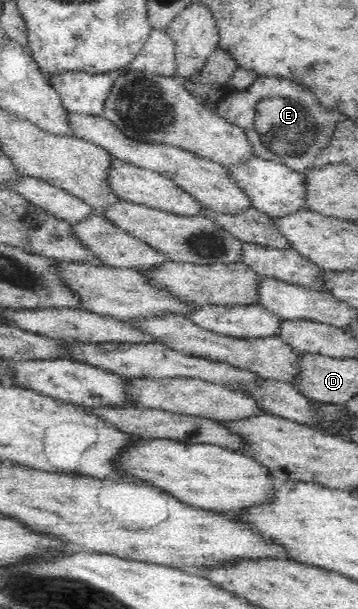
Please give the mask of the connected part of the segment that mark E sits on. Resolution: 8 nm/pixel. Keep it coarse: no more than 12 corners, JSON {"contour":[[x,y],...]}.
{"contour":[[267,76],[215,113],[256,157],[297,173],[339,122],[313,94]]}

